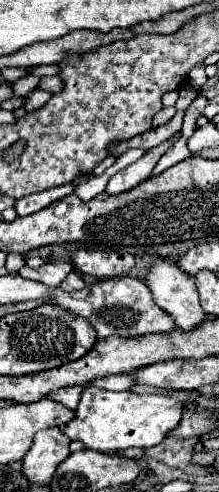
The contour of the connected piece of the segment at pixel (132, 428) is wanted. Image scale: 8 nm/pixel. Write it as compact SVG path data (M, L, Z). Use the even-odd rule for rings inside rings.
M86 387L76 409L76 419L66 425L64 433L74 441L82 441L88 449L112 453L118 449L140 447L148 449L166 439L166 435L180 423L184 401L170 395L136 395L132 391L106 391Z

